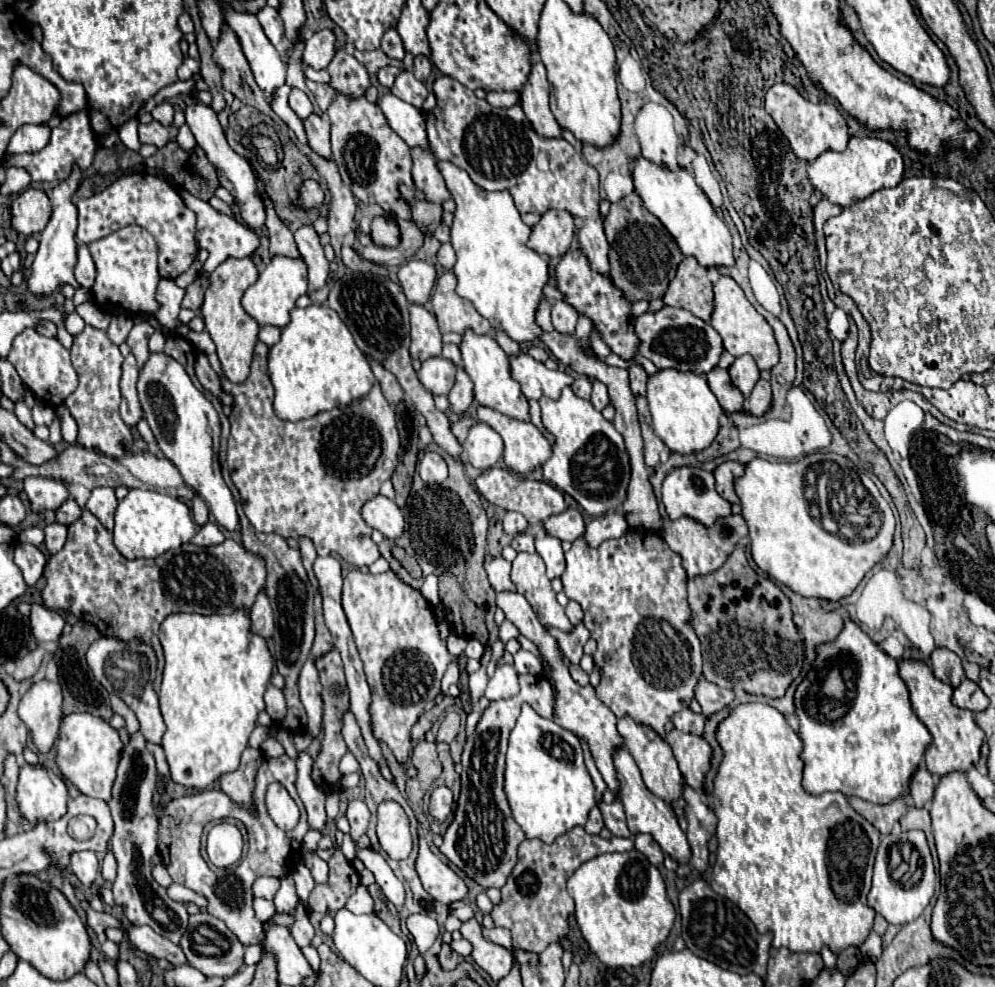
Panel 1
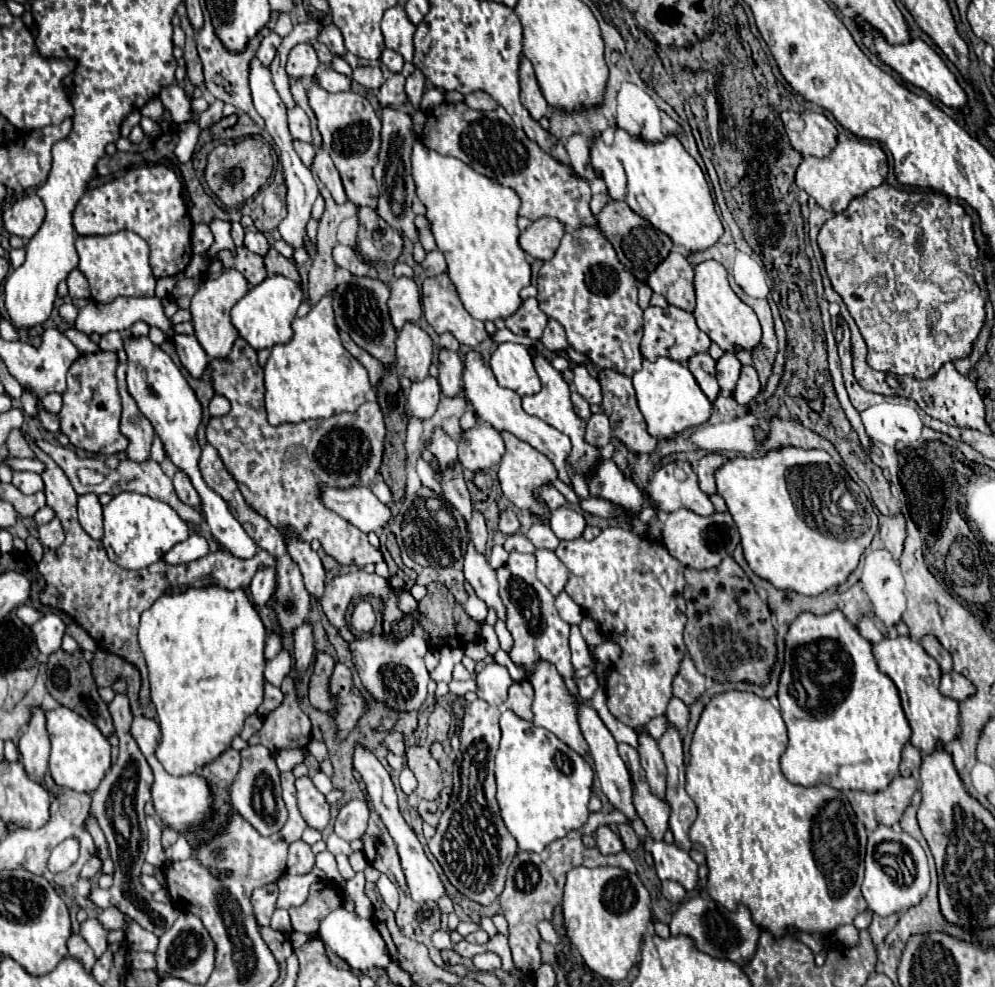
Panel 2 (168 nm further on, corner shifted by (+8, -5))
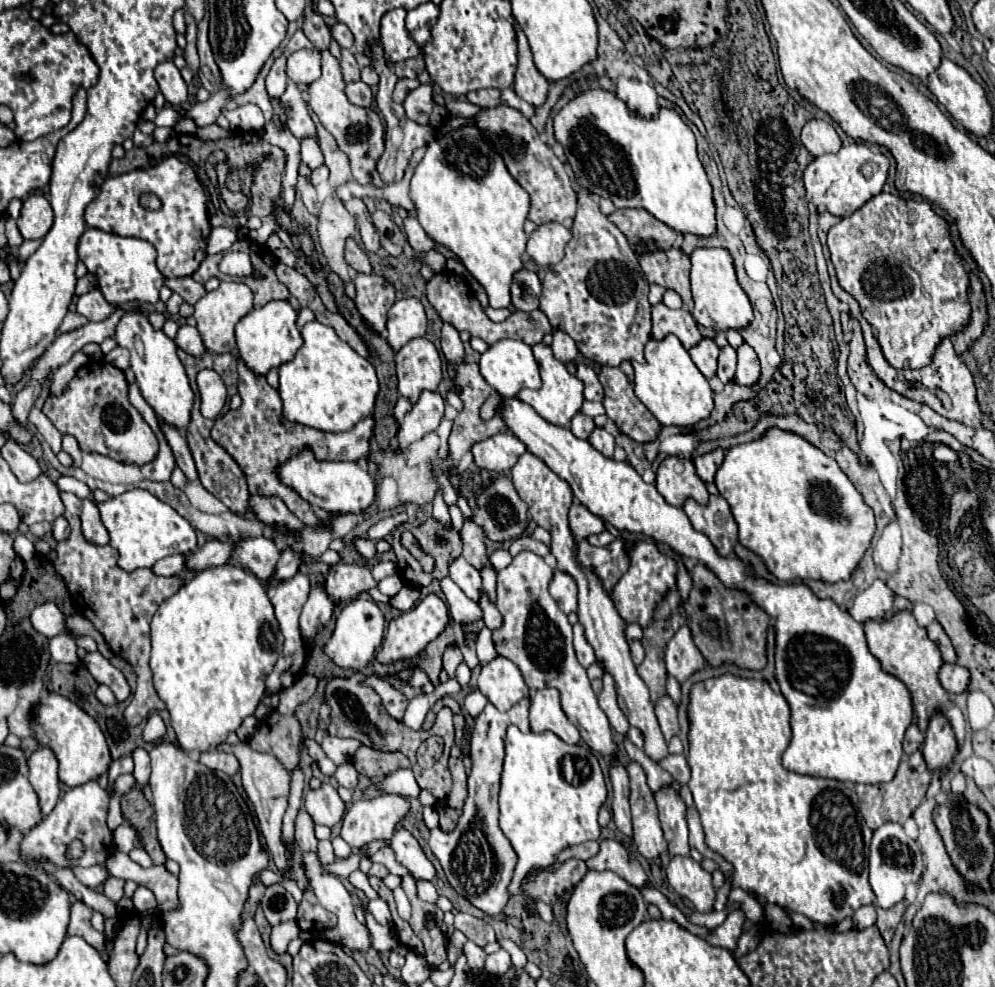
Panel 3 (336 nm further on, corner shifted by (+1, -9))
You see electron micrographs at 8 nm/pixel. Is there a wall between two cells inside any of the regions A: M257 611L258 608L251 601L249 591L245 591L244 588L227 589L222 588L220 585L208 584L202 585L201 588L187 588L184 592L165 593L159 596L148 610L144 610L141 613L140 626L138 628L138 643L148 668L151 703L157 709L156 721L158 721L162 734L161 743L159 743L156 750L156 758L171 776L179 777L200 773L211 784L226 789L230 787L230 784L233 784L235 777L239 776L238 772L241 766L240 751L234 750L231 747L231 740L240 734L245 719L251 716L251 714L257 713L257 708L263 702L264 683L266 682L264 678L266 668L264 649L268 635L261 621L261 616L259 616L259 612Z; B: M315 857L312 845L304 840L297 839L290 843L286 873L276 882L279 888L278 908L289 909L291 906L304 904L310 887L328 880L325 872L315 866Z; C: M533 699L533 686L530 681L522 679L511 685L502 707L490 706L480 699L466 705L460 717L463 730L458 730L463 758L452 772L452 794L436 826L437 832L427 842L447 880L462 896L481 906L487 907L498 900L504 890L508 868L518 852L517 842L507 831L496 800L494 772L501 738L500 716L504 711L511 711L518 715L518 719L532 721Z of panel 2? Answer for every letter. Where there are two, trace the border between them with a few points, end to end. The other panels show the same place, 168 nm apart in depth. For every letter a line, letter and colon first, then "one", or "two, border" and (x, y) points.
A: two, border (230, 747), (227, 747), (207, 763), (200, 772)
B: two, border (314, 867), (305, 873), (286, 873)
C: one

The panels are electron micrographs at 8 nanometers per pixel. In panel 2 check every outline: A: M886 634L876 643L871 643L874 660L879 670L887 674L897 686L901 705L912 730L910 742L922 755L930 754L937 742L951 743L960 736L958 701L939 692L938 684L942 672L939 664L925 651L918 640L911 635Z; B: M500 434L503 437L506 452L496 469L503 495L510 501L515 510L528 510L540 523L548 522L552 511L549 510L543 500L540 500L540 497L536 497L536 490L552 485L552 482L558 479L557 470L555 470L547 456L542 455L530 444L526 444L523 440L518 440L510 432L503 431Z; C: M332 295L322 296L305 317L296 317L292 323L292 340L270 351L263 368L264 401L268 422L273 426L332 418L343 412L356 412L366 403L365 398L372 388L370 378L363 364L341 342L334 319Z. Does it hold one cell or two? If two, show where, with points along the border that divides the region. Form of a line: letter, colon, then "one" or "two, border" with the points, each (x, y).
A: one
B: one
C: one

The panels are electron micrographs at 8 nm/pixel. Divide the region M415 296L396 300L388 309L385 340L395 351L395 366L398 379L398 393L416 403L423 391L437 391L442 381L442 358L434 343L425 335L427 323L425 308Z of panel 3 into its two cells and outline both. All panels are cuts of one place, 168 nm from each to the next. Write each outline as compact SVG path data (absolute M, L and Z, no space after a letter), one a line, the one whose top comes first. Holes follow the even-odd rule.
M410 296L396 300L388 309L385 340L394 351L412 339L425 337L428 320L422 305L420 299Z
M426 337L408 341L395 351L398 393L416 403L423 391L437 391L442 381L442 358Z

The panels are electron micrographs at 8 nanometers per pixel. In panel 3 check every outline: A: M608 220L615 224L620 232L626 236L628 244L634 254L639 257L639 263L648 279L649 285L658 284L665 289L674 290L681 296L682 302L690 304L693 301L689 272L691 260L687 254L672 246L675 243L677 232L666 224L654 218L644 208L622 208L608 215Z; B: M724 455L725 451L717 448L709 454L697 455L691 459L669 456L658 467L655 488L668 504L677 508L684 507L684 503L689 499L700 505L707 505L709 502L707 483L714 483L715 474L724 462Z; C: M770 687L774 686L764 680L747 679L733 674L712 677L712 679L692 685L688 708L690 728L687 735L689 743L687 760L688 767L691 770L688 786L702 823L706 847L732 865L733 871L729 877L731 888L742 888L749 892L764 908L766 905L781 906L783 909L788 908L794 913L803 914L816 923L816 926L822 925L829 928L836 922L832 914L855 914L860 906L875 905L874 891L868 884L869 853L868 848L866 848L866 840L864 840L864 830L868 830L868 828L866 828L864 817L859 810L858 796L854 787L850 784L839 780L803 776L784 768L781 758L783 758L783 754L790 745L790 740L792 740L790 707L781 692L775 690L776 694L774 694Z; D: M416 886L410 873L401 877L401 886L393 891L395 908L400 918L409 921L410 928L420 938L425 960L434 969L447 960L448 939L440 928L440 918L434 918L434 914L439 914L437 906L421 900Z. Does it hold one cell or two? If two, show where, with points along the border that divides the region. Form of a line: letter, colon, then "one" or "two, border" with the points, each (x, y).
A: two, border (671, 247), (665, 250), (644, 252), (638, 256)
B: two, border (692, 458), (696, 474), (706, 483)
C: one
D: two, border (401, 886), (410, 904), (409, 920)

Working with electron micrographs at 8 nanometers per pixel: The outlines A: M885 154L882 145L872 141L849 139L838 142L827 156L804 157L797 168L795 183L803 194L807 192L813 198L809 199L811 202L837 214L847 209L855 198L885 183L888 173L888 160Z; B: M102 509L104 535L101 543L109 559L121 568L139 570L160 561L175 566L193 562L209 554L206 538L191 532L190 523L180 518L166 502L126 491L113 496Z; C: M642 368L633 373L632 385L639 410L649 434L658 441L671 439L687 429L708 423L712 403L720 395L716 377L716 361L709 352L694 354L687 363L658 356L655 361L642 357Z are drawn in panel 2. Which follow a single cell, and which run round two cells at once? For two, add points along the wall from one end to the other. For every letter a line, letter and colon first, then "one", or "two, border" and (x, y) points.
A: one
B: two, border (191, 532), (185, 539), (175, 543), (160, 558), (161, 560)
C: two, border (686, 363), (696, 383), (712, 402)

